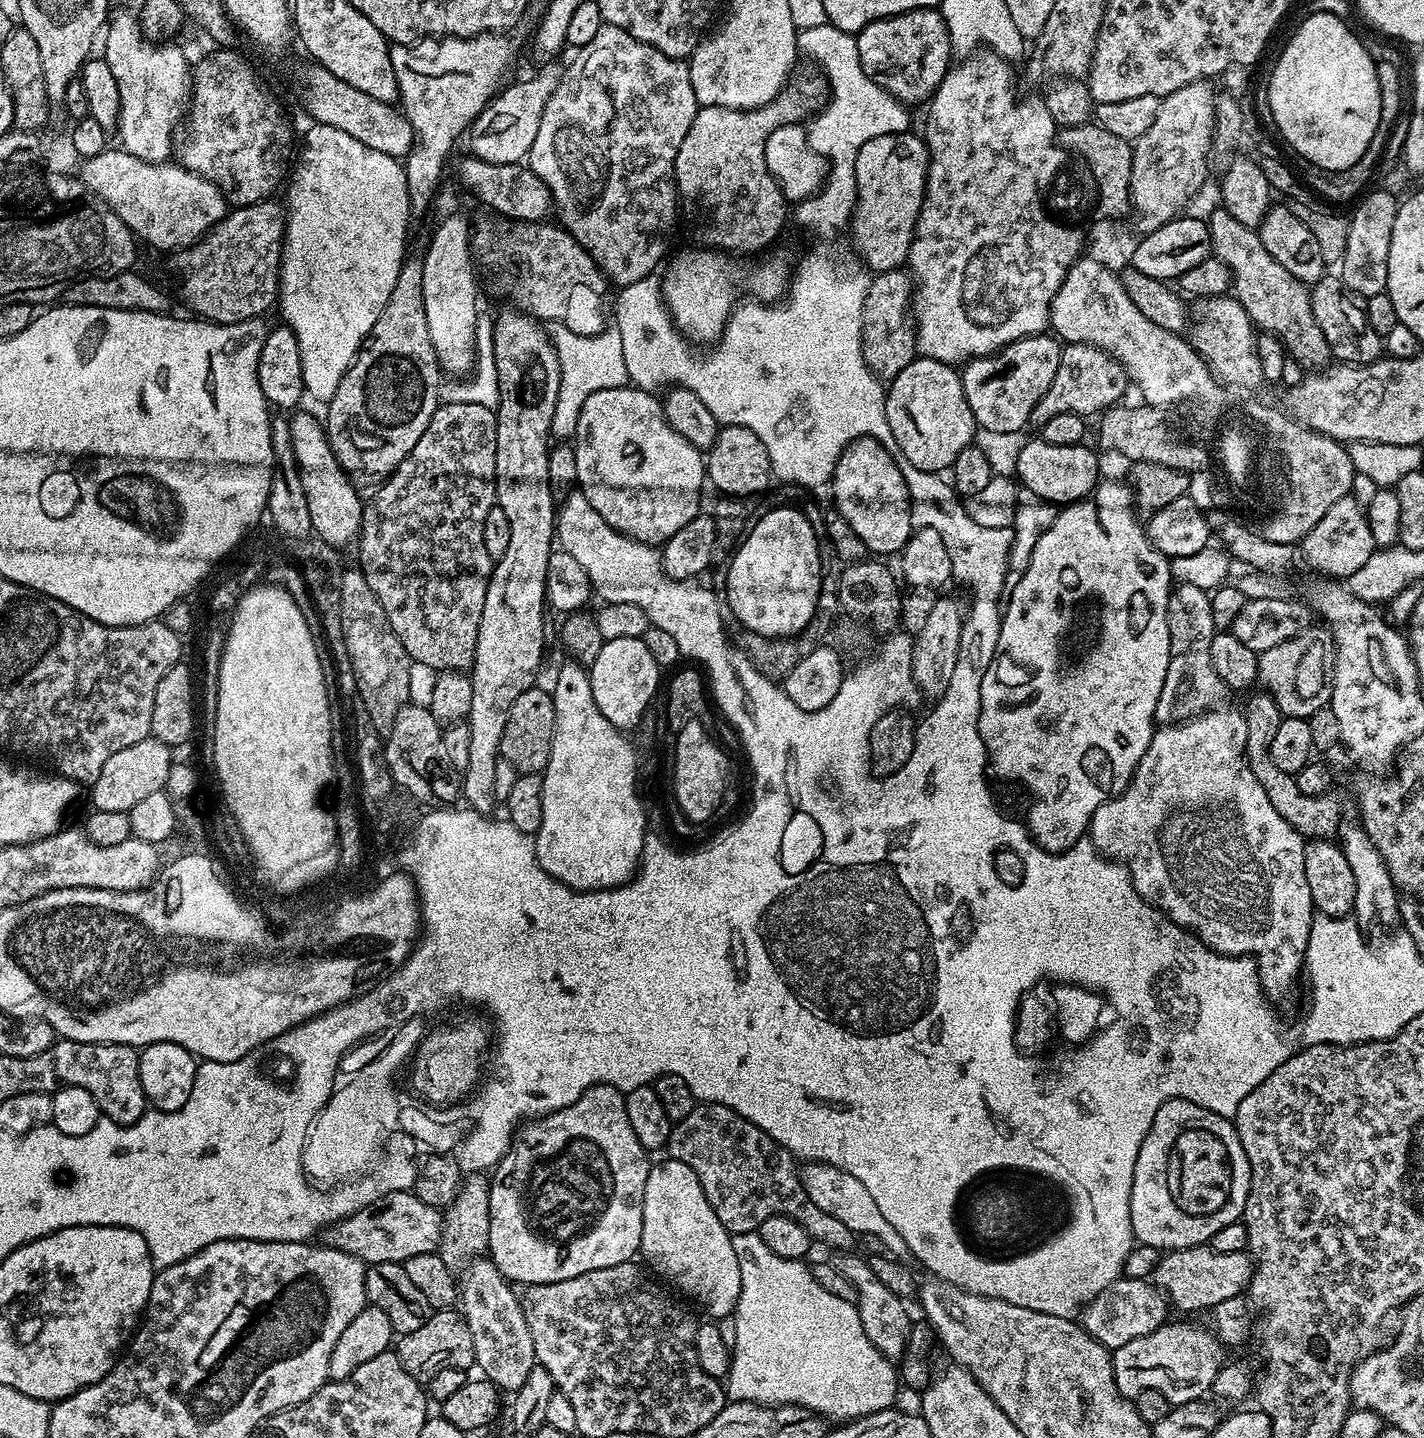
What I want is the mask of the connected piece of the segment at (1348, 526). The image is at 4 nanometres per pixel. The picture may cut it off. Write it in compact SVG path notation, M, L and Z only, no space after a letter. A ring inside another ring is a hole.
M1353 495L1343 496L1330 510L1314 530L1304 535L1304 539L1298 545L1298 552L1304 555L1304 560L1316 572L1321 572L1324 578L1350 577L1355 571L1365 565L1377 549L1374 542L1374 534L1370 534L1370 522L1365 505L1357 502Z

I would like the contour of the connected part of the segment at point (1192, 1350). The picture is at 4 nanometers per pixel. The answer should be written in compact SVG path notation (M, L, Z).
M1166 1322L1158 1330L1146 1334L1142 1338L1134 1338L1134 1342L1126 1342L1126 1346L1112 1352L1112 1370L1116 1391L1125 1398L1135 1398L1142 1394L1142 1390L1158 1390L1168 1399L1169 1405L1185 1404L1191 1400L1201 1399L1205 1394L1211 1393L1214 1378L1218 1378L1220 1369L1226 1363L1224 1357L1225 1345L1215 1331L1207 1332L1196 1324L1172 1324Z

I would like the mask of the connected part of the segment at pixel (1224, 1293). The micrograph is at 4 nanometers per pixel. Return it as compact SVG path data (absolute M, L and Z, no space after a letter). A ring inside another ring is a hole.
M1211 1246L1177 1248L1161 1255L1156 1263L1154 1283L1164 1293L1169 1305L1180 1312L1214 1310L1222 1302L1240 1296L1252 1281L1251 1255L1247 1251L1218 1254Z

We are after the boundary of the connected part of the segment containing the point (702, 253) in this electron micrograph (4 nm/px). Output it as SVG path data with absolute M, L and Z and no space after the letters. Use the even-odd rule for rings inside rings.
M692 246L689 252L680 252L670 260L667 261L668 269L667 264L663 269L662 283L664 301L672 321L687 339L701 345L711 345L720 339L728 316L738 303L736 272L732 269L733 257L711 248Z

